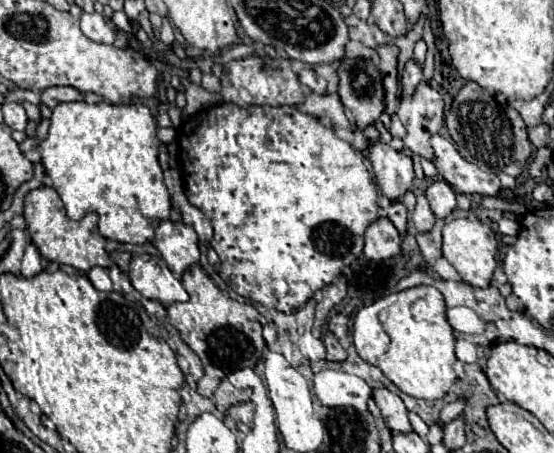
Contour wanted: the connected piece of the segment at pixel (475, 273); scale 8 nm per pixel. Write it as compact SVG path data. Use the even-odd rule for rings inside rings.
M454 219L444 225L442 237L444 237L444 245L442 245L444 257L458 271L460 279L472 287L480 287L480 289L490 287L492 273L496 269L496 255L498 255L498 243L492 235L492 229L478 219Z

